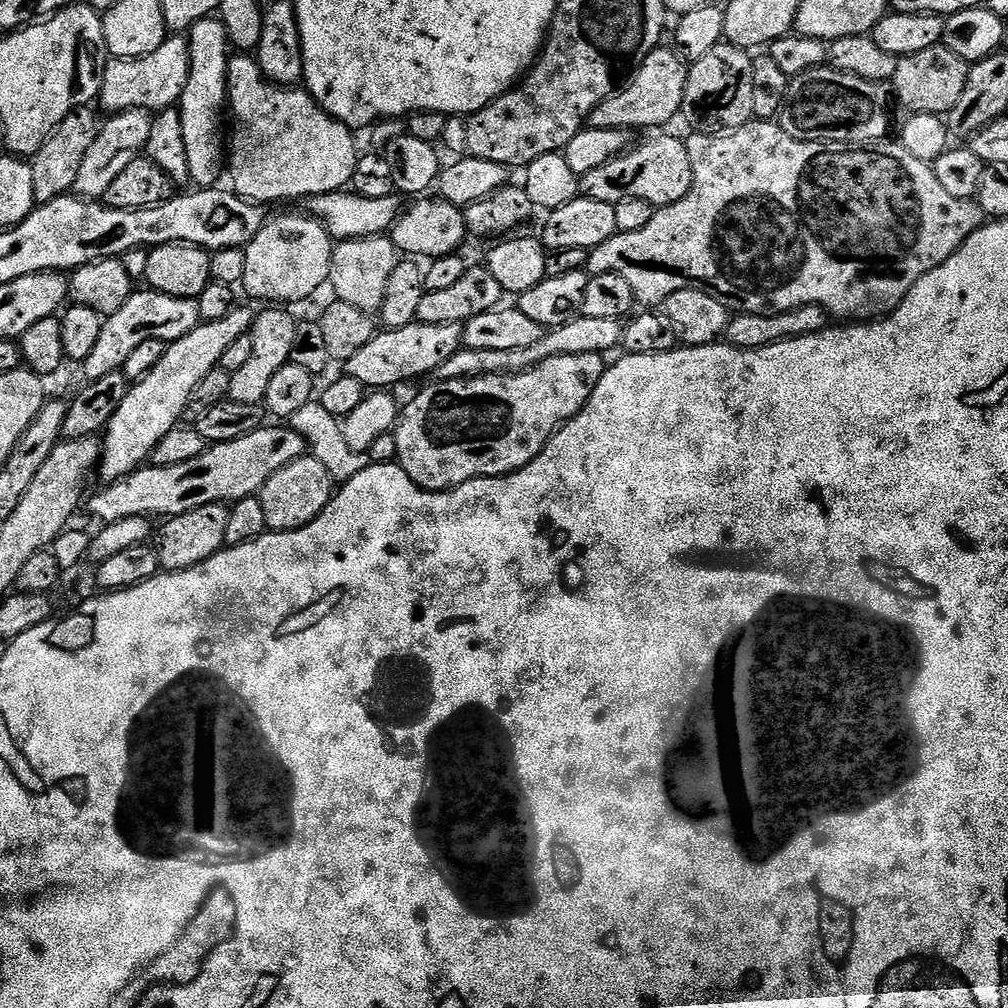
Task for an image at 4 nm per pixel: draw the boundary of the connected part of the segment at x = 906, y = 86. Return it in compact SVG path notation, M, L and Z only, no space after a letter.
M943 43L935 44L930 46L930 50L922 50L919 54L899 57L890 88L895 99L896 96L900 99L901 106L909 108L909 113L925 112L944 116L958 106L958 98L962 98L962 90L966 90L969 67L968 61L958 58L958 54L944 47Z

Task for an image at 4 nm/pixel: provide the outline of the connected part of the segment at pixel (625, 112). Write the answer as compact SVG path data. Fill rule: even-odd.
M661 46L640 63L630 79L615 94L599 104L588 116L587 123L594 128L614 130L623 128L660 128L681 115L688 68L679 52Z

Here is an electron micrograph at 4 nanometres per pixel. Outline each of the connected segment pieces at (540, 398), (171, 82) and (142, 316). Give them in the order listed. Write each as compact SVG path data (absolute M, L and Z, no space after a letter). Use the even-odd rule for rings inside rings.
M601 353L594 354L566 354L565 356L555 356L538 366L534 366L525 372L515 374L497 374L495 376L470 376L467 380L442 380L432 382L429 388L424 388L412 401L403 405L400 419L396 421L394 435L396 438L396 460L405 474L413 482L423 488L425 491L447 491L449 488L457 488L460 484L465 484L471 480L479 480L481 476L508 476L512 472L518 472L526 467L537 454L542 451L544 445L548 443L548 437L556 431L557 428L568 423L573 416L584 409L584 403L592 396L596 389L606 367L605 357Z
M172 34L164 41L154 54L146 54L142 58L133 60L109 59L104 65L102 79L100 81L100 94L98 104L105 108L105 113L115 114L129 110L143 110L149 114L161 112L164 108L171 108L177 103L182 90L188 81L188 71L192 69L190 54L188 53L189 37L184 34Z
M151 290L133 291L132 296L112 316L105 319L102 326L102 335L98 338L90 358L82 361L85 381L106 378L106 374L114 374L123 369L126 358L130 358L131 352L142 342L151 340L163 340L171 342L181 340L190 330L194 330L202 323L198 302L190 298L174 298L170 294L162 294Z

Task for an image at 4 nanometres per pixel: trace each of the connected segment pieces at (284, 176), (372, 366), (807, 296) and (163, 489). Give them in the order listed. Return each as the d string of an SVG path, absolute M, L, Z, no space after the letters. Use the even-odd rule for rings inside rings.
M236 54L229 59L227 107L230 116L232 112L232 140L230 136L226 172L229 177L232 175L230 188L236 195L257 205L269 206L275 200L327 196L330 192L339 192L351 185L358 159L353 129L329 116L307 91L269 84L251 55Z
M413 322L401 328L377 331L354 358L346 361L347 375L358 378L365 389L392 390L403 380L435 373L439 364L448 360L462 347L462 328L458 324L422 324Z
M755 118L732 132L692 134L689 137L686 143L692 167L692 185L686 198L665 208L655 209L650 222L646 222L642 230L617 232L588 254L587 271L592 274L618 274L618 278L630 286L633 301L637 305L644 304L640 306L659 305L679 288L693 288L710 294L710 298L718 298L718 302L722 302L722 306L726 306L732 314L762 316L815 306L817 309L825 308L832 316L841 316L844 322L872 322L892 313L927 272L949 260L964 245L966 238L977 232L986 220L975 199L963 200L946 194L946 190L938 186L938 178L934 178L931 163L914 158L914 154L909 154L898 142L880 142L875 146L802 142L790 138L790 134L786 134L779 123Z
M261 426L258 430L246 434L246 438L234 438L234 442L205 447L204 452L198 454L198 458L190 458L190 462L178 462L178 466L141 466L121 480L105 483L101 492L93 494L92 501L90 496L86 508L89 508L100 522L113 524L131 516L181 516L198 506L228 506L247 496L255 496L273 474L282 470L282 466L294 462L306 452L304 440L291 427L268 427Z

